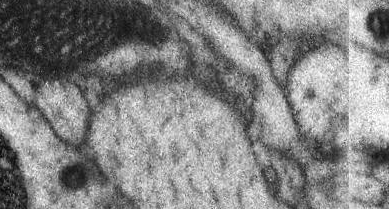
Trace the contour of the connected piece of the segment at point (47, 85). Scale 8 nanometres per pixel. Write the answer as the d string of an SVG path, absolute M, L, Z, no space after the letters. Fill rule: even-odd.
M45 79L35 87L35 106L65 143L79 145L87 133L89 107L71 81Z

